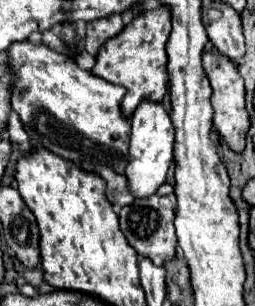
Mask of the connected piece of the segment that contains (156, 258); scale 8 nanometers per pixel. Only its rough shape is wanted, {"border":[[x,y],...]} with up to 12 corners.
{"border":[[175,194],[137,198],[119,220],[153,264],[175,258]]}

